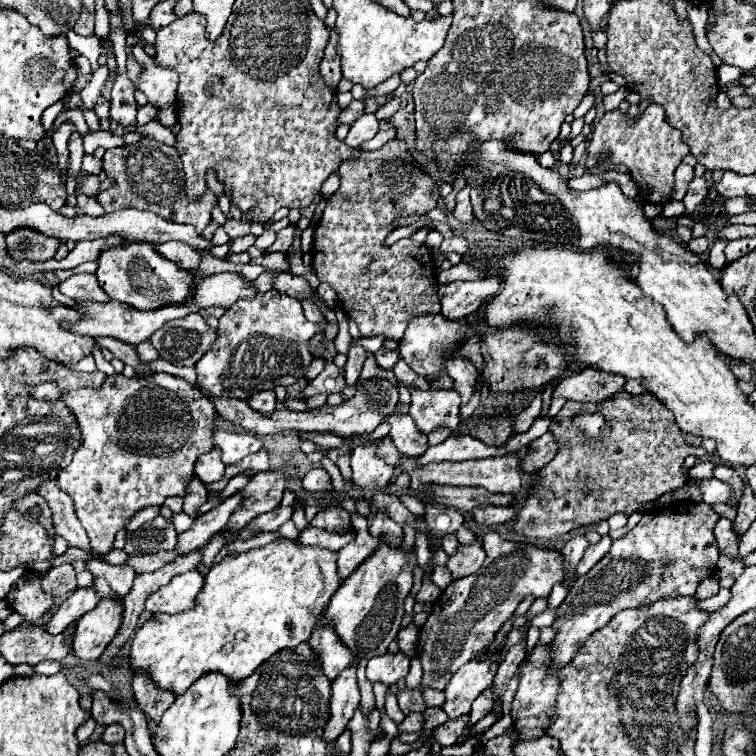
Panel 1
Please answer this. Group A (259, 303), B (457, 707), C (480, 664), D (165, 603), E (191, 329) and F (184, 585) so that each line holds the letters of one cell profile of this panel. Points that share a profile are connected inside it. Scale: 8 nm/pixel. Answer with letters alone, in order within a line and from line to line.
A
B C
D F
E

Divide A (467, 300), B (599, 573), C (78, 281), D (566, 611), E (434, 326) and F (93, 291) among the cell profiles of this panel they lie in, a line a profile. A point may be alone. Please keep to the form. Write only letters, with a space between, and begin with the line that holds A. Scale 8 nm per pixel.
A
B D
C F
E

